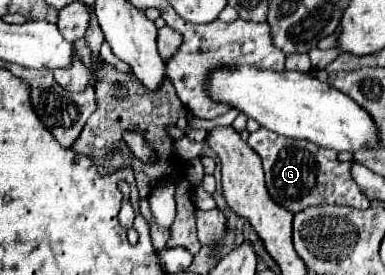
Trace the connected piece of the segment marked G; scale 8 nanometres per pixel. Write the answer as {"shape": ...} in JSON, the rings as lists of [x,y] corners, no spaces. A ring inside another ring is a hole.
{"shape":[[[259,129],[249,135],[247,141],[263,161],[265,183],[271,199],[291,213],[299,213],[313,205],[349,205],[367,209],[369,199],[359,191],[349,175],[351,163],[339,163],[335,151],[321,149],[313,143],[299,143],[289,137],[279,137],[267,129]]]}

